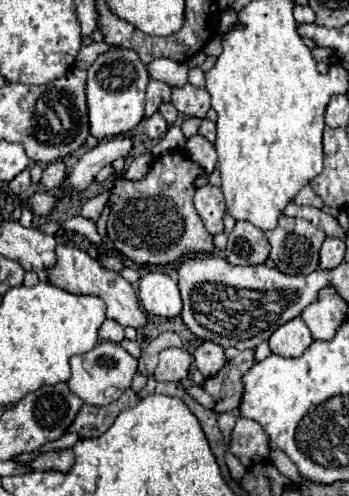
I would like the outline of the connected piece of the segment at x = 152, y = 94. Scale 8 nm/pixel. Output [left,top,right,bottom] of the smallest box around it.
[145,80,171,118]

